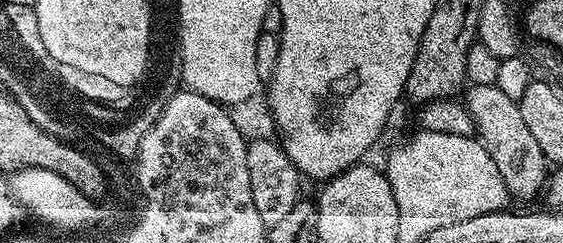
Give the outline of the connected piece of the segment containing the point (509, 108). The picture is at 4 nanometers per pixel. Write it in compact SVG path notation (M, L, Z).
M474 85L468 91L469 94L464 94L463 104L469 110L481 146L487 155L491 155L491 159L495 159L495 167L499 167L499 175L503 175L510 198L529 201L536 193L538 196L547 180L547 162L543 151L539 151L539 143L531 136L527 123L523 123L520 104L503 95L497 85Z

